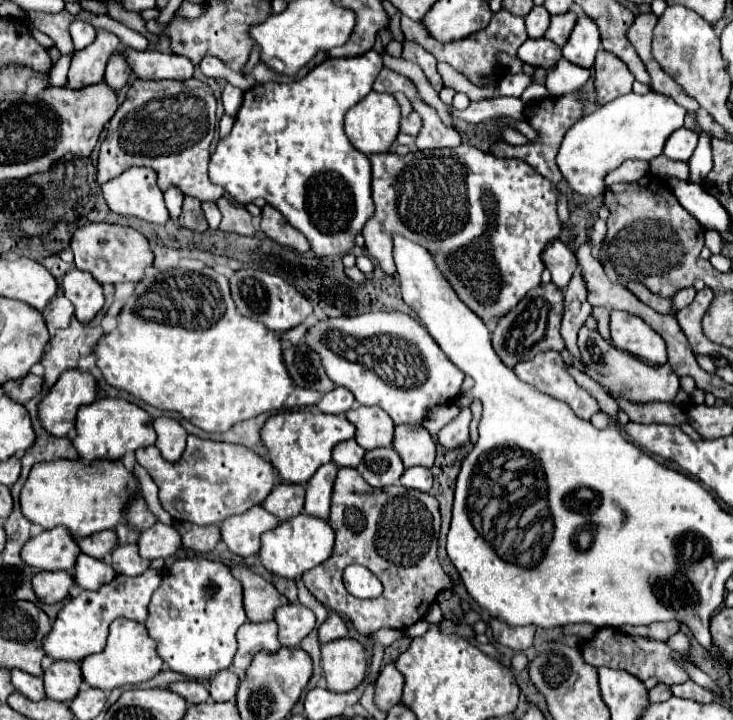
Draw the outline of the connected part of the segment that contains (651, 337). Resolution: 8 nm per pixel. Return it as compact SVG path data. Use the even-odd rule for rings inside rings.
M611 312L611 340L619 350L625 350L645 362L665 364L667 350L665 340L647 326L641 318L629 312Z

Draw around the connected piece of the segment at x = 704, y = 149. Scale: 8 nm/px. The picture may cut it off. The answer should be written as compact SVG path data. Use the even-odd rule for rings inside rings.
M701 132L699 134L699 144L697 150L693 152L691 160L689 160L689 180L691 182L703 182L705 176L709 174L709 170L713 168L713 160L711 160L711 134L709 132Z

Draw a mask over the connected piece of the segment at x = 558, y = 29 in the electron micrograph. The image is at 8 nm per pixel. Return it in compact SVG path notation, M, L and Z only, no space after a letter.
M573 10L559 14L559 16L551 16L551 26L545 32L545 38L555 42L557 46L563 46L571 34L575 22L577 22L577 12L573 12Z

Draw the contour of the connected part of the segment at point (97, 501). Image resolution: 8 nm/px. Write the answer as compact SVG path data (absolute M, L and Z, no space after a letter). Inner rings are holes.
M53 460L39 462L31 468L29 478L19 494L21 514L39 524L43 530L55 526L65 526L71 536L85 538L101 530L113 530L123 520L123 508L129 498L139 492L139 482L133 472L129 472L123 462L97 460Z

